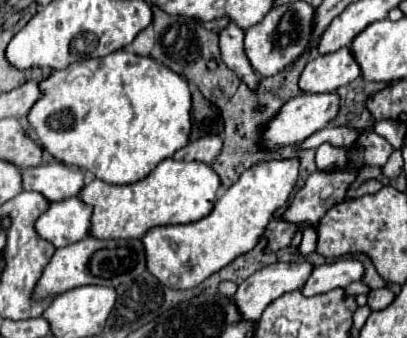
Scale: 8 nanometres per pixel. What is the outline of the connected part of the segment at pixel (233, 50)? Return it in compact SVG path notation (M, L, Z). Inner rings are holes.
M230 24L226 30L220 32L220 52L222 52L222 60L228 68L232 68L238 78L252 90L258 90L258 82L260 76L254 72L254 68L250 66L250 60L246 58L244 52L244 32L240 28L236 28L234 24Z

